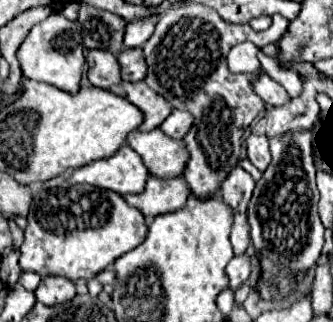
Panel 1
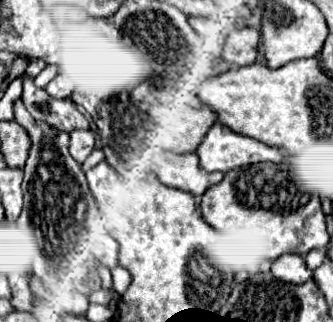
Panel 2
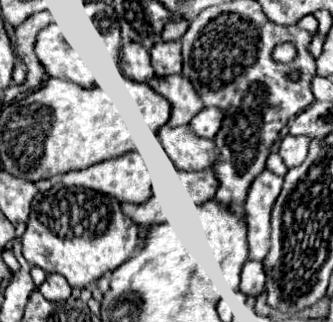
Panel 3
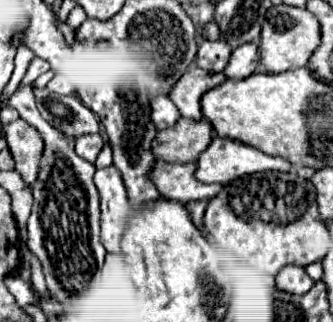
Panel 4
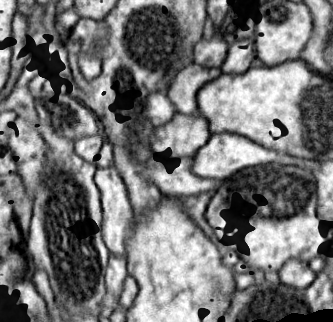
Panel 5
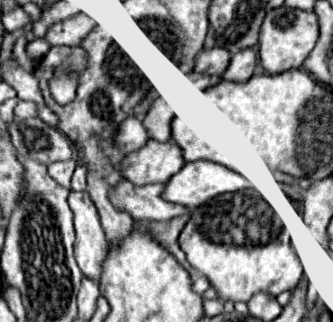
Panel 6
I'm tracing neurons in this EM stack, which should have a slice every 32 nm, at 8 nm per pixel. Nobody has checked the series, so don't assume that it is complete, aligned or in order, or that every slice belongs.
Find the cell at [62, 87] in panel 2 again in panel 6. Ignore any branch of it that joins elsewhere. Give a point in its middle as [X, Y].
[26, 110]

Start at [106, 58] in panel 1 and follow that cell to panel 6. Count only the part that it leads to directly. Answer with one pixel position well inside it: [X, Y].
[241, 69]

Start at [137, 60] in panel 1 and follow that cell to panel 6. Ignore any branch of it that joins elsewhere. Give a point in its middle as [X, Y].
[213, 62]

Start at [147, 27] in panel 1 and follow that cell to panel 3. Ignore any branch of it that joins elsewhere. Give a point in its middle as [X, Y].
[173, 31]

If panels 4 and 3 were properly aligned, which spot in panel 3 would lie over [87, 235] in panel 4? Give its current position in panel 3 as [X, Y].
[283, 245]

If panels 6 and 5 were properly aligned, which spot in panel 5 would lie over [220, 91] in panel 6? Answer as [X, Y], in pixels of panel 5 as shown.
[219, 83]

